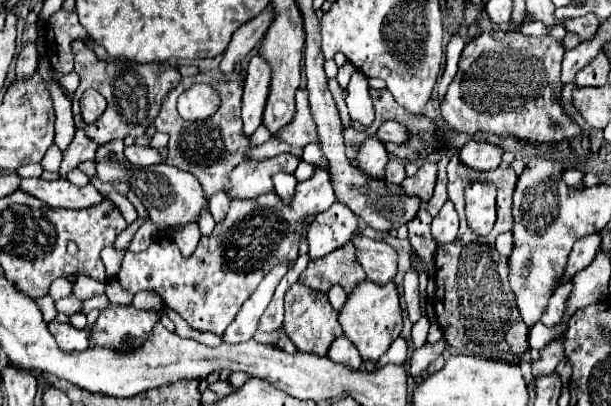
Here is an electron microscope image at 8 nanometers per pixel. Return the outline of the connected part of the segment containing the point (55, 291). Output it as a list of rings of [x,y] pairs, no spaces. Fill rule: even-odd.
[[[59,279],[59,283],[55,283],[55,281],[52,282],[49,295],[56,301],[69,297],[71,291],[73,291],[73,283],[67,281],[67,279]]]

